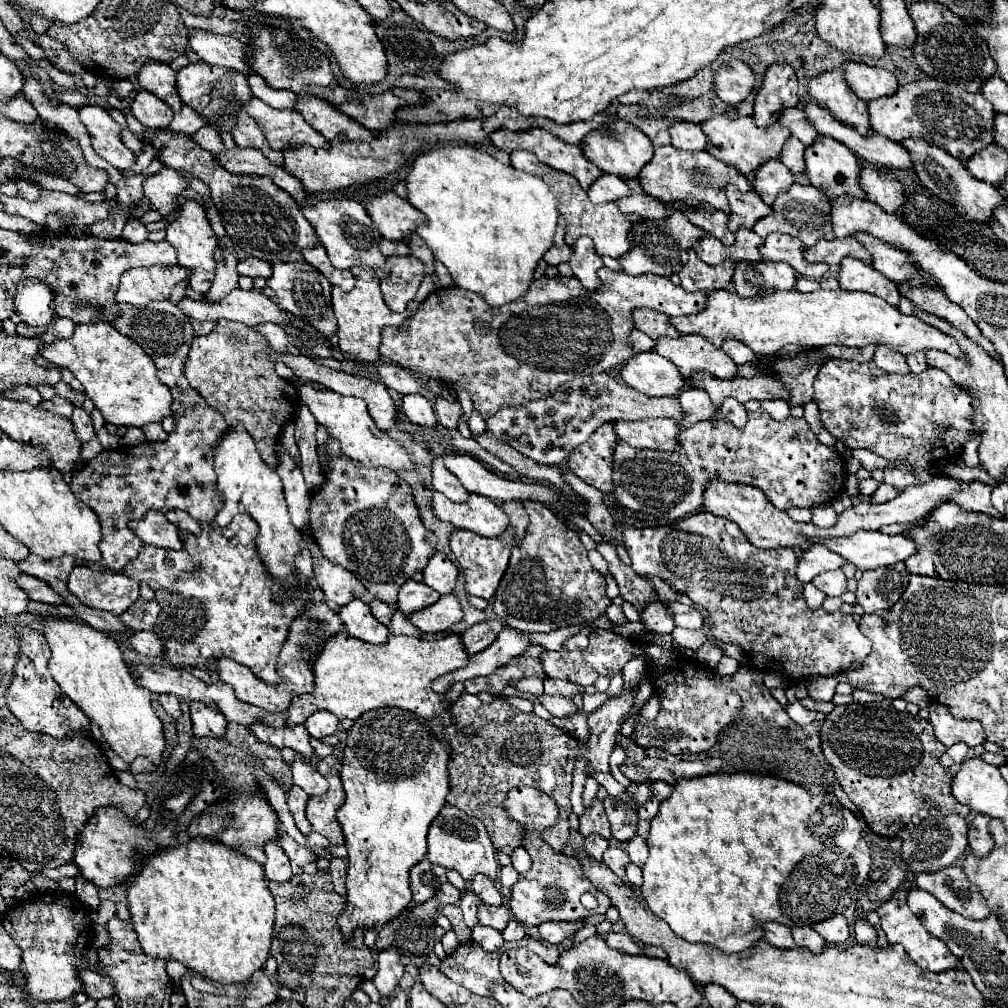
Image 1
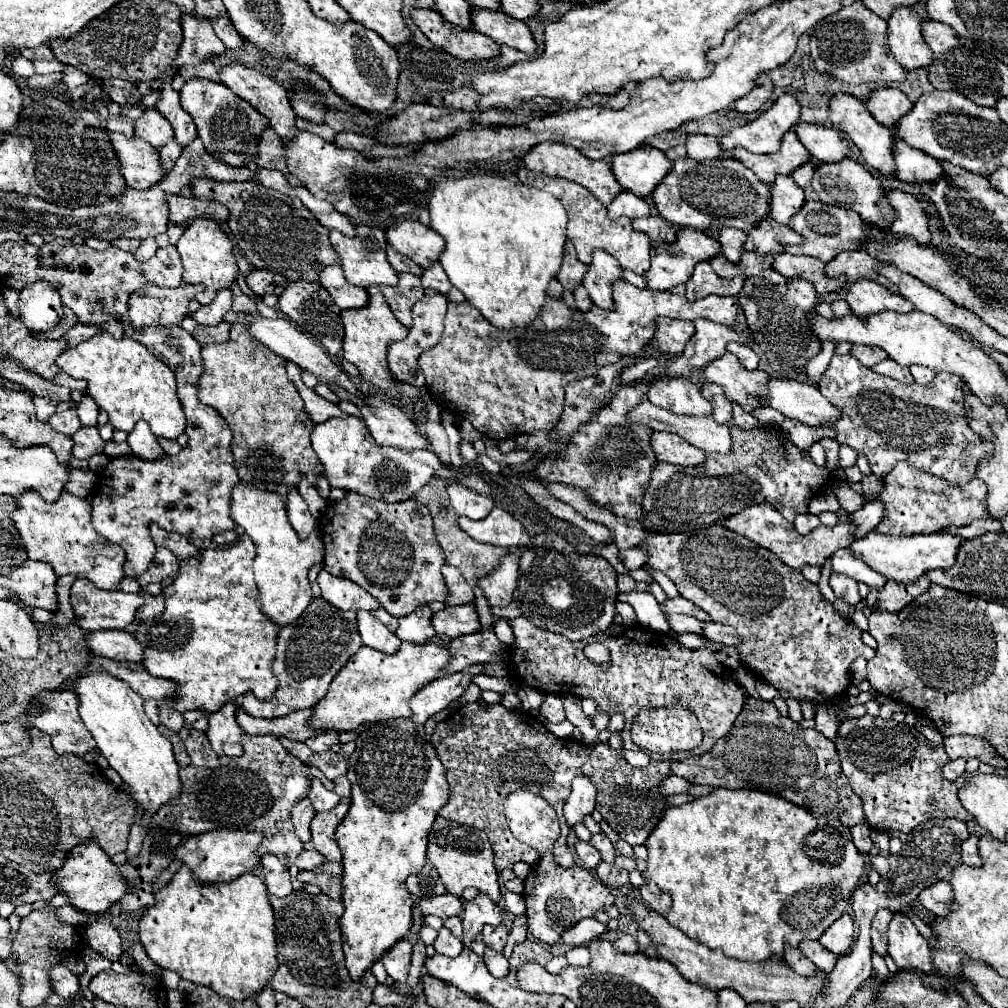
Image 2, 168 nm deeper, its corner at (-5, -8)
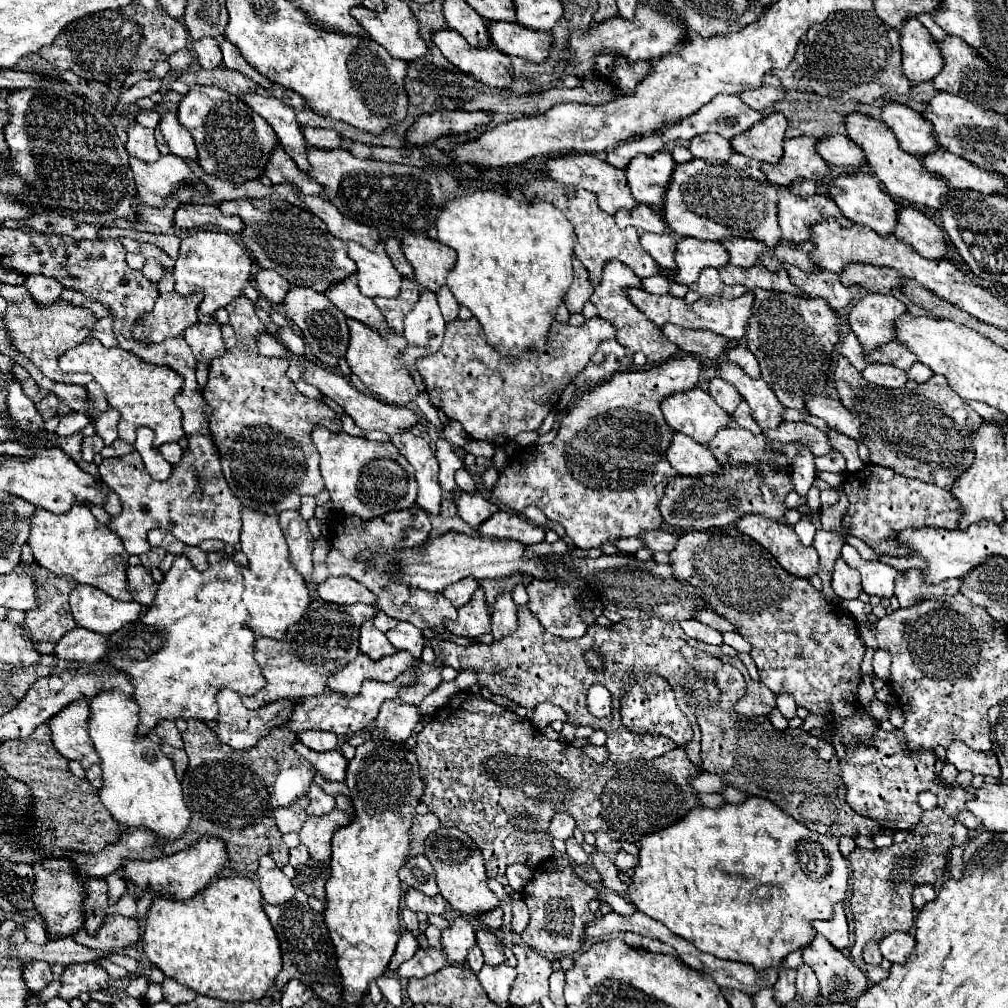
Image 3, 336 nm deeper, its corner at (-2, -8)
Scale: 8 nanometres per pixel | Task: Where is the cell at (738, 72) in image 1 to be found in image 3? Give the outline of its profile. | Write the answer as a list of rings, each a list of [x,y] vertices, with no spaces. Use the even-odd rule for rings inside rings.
[[[765,74],[763,76],[763,86],[759,86],[755,90],[747,90],[747,92],[743,92],[739,96],[753,110],[765,110],[765,108],[769,108],[775,102],[785,98],[785,88],[783,88],[783,84],[781,84],[781,80],[777,76]]]

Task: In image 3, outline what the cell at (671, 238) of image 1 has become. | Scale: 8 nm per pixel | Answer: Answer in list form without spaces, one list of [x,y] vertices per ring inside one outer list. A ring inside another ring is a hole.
[[[683,238],[679,242],[679,252],[675,254],[677,262],[677,282],[693,284],[699,278],[703,268],[721,268],[729,264],[729,252],[721,242],[705,242],[697,238]]]

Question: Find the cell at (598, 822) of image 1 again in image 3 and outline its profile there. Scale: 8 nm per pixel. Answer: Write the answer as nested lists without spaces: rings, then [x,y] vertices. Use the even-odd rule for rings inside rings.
[[[593,852],[593,866],[595,870],[599,872],[601,876],[601,884],[609,890],[615,890],[615,892],[627,892],[627,884],[619,880],[619,872],[611,860],[611,856],[603,854],[603,852]]]

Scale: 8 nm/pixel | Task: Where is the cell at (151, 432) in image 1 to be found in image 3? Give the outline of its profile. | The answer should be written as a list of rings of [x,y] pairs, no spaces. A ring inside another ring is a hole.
[[[173,442],[173,444],[163,444],[163,446],[159,448],[159,452],[161,452],[163,458],[167,458],[171,464],[177,464],[177,462],[181,460],[181,454],[183,454],[183,450],[181,450],[181,446],[179,446],[177,442]]]

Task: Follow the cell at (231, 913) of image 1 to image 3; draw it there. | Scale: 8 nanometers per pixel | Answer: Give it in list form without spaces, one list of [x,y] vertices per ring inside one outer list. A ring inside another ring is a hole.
[[[229,876],[229,878],[219,878],[211,884],[207,884],[203,890],[199,890],[191,900],[185,900],[185,902],[179,902],[179,900],[173,900],[173,898],[153,898],[153,904],[149,908],[149,914],[147,914],[147,920],[145,920],[145,934],[143,934],[143,952],[147,954],[147,958],[153,962],[153,966],[157,966],[165,976],[173,978],[175,982],[195,990],[197,994],[203,994],[203,996],[209,996],[209,998],[219,998],[219,1000],[225,1000],[225,1002],[259,1002],[267,990],[273,986],[277,974],[281,972],[281,950],[279,950],[279,940],[277,940],[277,934],[267,918],[267,914],[263,912],[263,896],[257,888],[257,884],[245,876]]]

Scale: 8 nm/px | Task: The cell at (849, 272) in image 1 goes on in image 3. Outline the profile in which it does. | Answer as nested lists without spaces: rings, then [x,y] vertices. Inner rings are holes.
[[[867,294],[861,298],[851,314],[849,326],[863,350],[875,350],[895,338],[895,322],[905,314],[905,304],[889,294]]]

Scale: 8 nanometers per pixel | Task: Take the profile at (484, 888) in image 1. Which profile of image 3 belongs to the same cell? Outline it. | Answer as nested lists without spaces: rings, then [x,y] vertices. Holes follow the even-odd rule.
[[[457,916],[451,926],[447,930],[441,932],[441,952],[447,956],[447,962],[461,962],[467,958],[469,948],[475,944],[475,928],[473,922],[469,922],[469,918],[461,918]]]

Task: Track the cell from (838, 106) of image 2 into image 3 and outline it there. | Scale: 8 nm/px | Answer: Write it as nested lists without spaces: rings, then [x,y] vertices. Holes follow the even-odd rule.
[[[849,114],[849,118],[845,122],[847,122],[847,136],[853,142],[859,142],[863,146],[863,150],[867,154],[867,160],[869,160],[869,166],[873,168],[875,176],[883,182],[885,190],[891,196],[909,200],[917,206],[927,206],[927,208],[933,208],[933,210],[941,210],[941,206],[945,204],[947,194],[951,190],[951,186],[949,186],[949,182],[945,182],[945,178],[929,172],[917,156],[907,154],[901,148],[895,134],[883,122],[877,122],[873,118],[865,118],[863,114]]]

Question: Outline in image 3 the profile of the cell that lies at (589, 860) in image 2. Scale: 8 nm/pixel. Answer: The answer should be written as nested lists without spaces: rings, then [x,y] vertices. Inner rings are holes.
[[[575,838],[565,840],[565,844],[567,844],[567,854],[569,854],[569,858],[571,858],[575,864],[587,864],[589,854],[585,854],[585,852],[583,852],[581,844],[579,844]]]

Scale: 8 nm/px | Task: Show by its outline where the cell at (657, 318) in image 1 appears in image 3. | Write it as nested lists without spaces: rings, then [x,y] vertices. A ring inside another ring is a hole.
[[[673,324],[663,326],[663,334],[675,342],[683,352],[695,354],[703,360],[717,360],[729,346],[731,342],[727,338],[721,338],[717,334],[709,334],[705,330],[685,330],[677,328]]]

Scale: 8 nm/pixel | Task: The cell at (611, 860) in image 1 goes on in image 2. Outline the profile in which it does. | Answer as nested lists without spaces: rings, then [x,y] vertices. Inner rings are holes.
[[[616,856],[614,862],[600,862],[596,868],[598,878],[606,886],[626,886],[628,884],[628,872],[636,868],[636,860],[628,856]]]

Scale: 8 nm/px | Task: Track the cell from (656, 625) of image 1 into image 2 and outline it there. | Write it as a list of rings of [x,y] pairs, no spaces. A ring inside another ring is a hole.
[[[672,614],[668,616],[668,626],[670,630],[674,630],[676,634],[684,634],[684,632],[694,632],[694,634],[700,634],[700,620],[692,618],[692,616],[686,616],[686,614]]]

